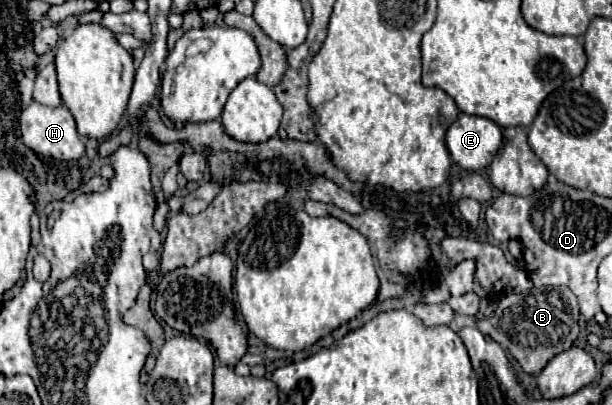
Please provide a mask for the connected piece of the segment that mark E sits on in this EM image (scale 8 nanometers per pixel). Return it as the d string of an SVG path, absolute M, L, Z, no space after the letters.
M459 114L447 130L451 158L465 170L481 170L491 164L503 144L501 128L483 116Z

